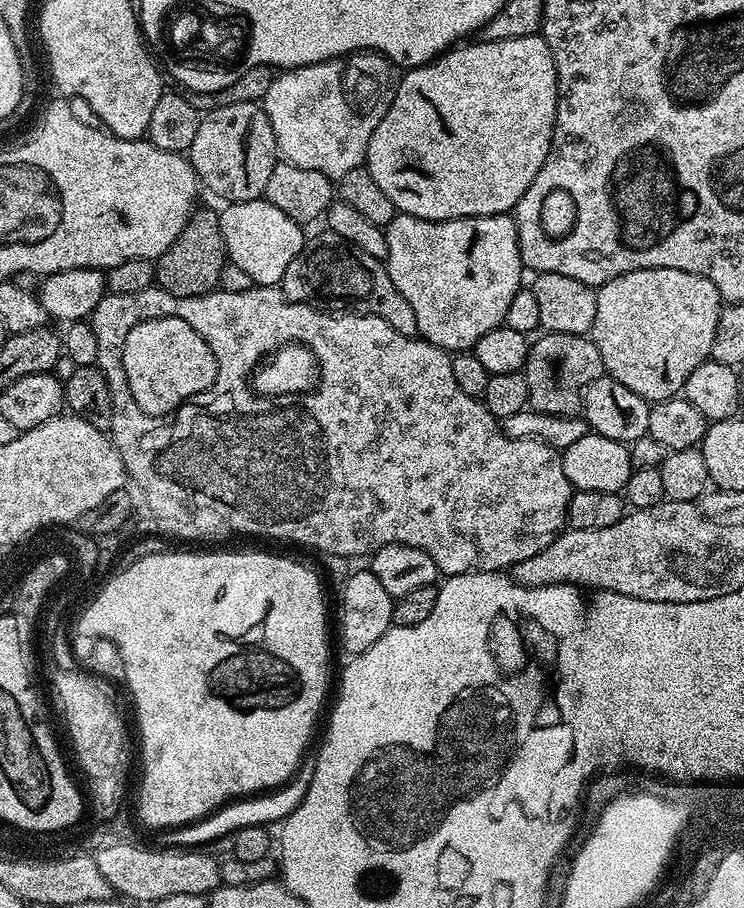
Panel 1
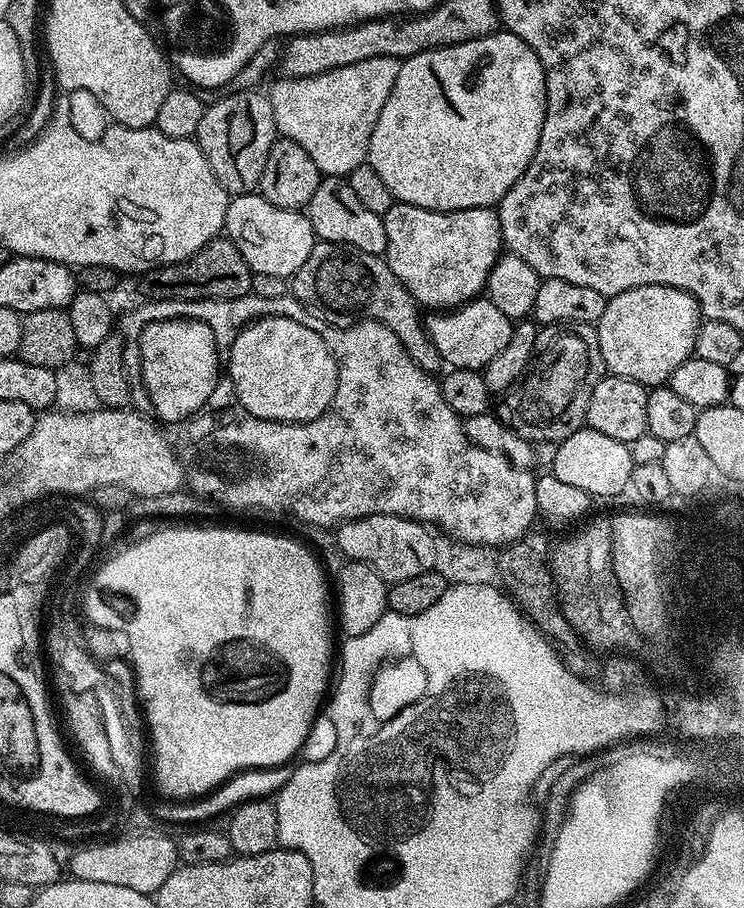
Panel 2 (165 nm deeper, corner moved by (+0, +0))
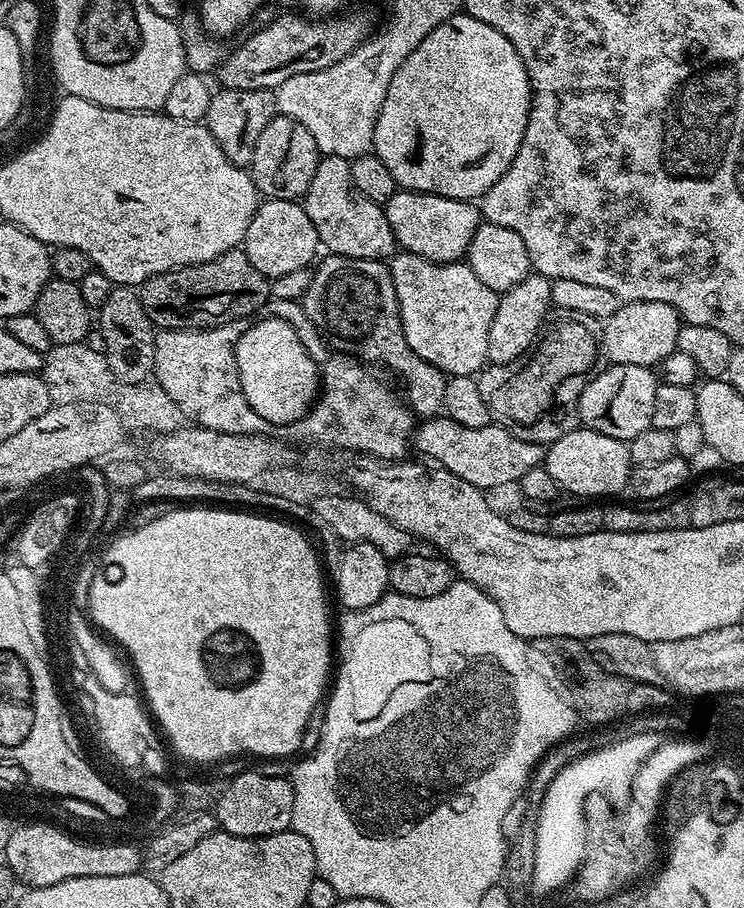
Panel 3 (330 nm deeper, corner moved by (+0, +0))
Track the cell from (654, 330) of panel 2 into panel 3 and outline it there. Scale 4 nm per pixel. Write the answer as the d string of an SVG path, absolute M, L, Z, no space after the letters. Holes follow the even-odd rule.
M634 300L621 303L620 309L610 319L603 321L603 355L614 364L643 368L658 366L669 354L677 351L678 330L681 326L679 314L674 310L674 306L666 306L666 302Z

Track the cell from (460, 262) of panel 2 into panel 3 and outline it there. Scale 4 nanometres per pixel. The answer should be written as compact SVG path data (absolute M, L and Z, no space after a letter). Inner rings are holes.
M397 190L394 198L383 205L390 230L394 230L396 243L405 252L413 252L422 258L434 261L435 264L457 263L467 253L470 242L476 233L476 227L482 223L482 213L475 203L467 200L455 200L445 196L435 196L433 192L410 192Z

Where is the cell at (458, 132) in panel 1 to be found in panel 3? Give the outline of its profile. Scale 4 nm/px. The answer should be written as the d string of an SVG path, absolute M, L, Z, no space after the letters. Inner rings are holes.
M457 14L442 26L430 30L422 42L418 42L418 50L398 66L394 78L390 78L390 90L386 90L386 98L378 110L378 122L374 126L374 138L372 139L372 148L374 155L382 158L386 162L386 170L394 174L397 185L401 189L410 192L433 192L435 196L445 196L455 200L467 200L469 202L479 201L510 170L510 162L514 162L514 154L518 154L518 146L522 146L522 134L526 134L526 122L532 109L532 87L526 74L526 66L518 54L518 50L494 26L486 26L486 22L478 22L478 18L467 14Z

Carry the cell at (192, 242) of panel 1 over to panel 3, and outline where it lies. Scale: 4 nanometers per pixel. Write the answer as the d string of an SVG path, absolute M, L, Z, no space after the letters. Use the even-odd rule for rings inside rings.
M239 247L231 248L226 254L218 254L218 258L210 262L188 264L185 268L175 268L169 272L154 274L145 284L139 285L138 291L146 314L152 319L157 329L197 329L212 328L234 319L255 317L260 307L270 299L269 283L269 277L263 276L254 266L254 262L250 262L243 247Z

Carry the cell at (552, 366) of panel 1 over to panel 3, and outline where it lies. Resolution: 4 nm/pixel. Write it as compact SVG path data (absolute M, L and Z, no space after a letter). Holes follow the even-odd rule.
M553 307L529 352L514 362L488 366L479 373L478 390L482 390L493 421L503 431L547 446L578 427L582 390L602 368L602 340L597 329L592 329L597 324L590 314Z

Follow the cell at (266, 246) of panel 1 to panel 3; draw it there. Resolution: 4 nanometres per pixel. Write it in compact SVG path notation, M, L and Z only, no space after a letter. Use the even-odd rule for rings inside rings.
M265 199L256 205L256 213L254 218L250 218L242 247L257 270L263 276L273 278L309 267L317 259L316 248L319 249L321 243L314 230L314 222L310 222L303 203Z

